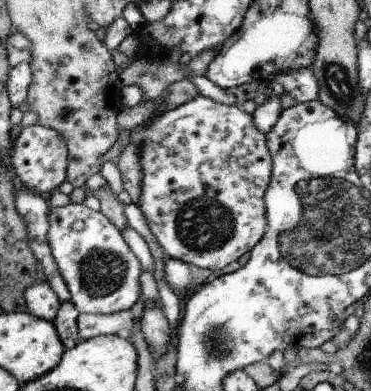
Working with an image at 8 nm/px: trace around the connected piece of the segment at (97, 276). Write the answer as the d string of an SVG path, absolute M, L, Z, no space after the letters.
M68 204L63 207L50 206L49 228L47 231L55 264L58 266L62 279L71 293L71 302L79 313L111 314L122 310L130 310L142 295L140 260L128 247L123 233L101 212L94 211L86 204Z

